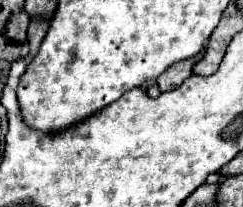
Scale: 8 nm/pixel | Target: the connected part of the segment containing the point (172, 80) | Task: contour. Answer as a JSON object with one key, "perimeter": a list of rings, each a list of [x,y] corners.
{"perimeter":[[[202,54],[172,64],[168,70],[164,70],[164,72],[158,76],[158,80],[156,80],[158,88],[160,88],[162,92],[164,92],[164,90],[174,90],[174,88],[178,88],[188,76],[192,76],[192,66],[194,66],[200,58],[202,58]]]}

